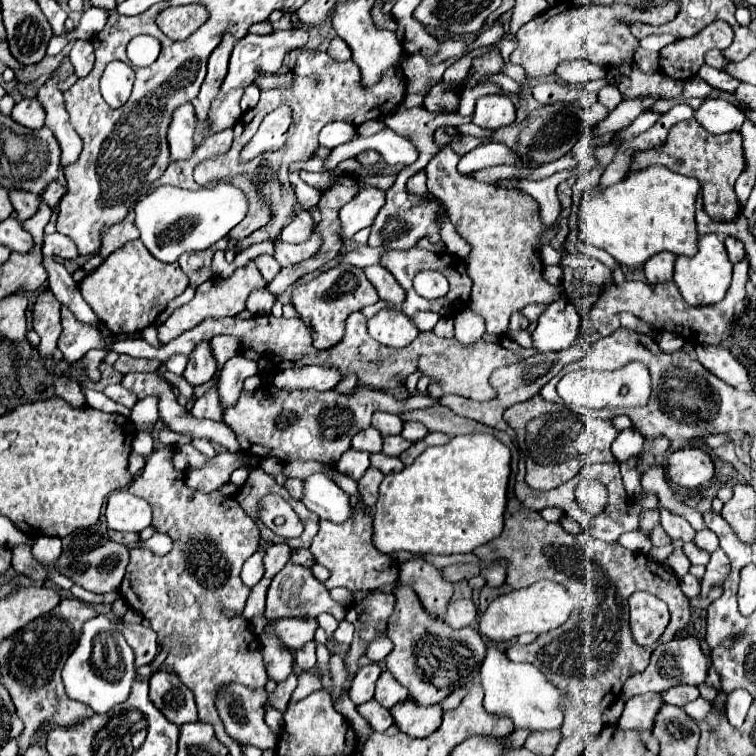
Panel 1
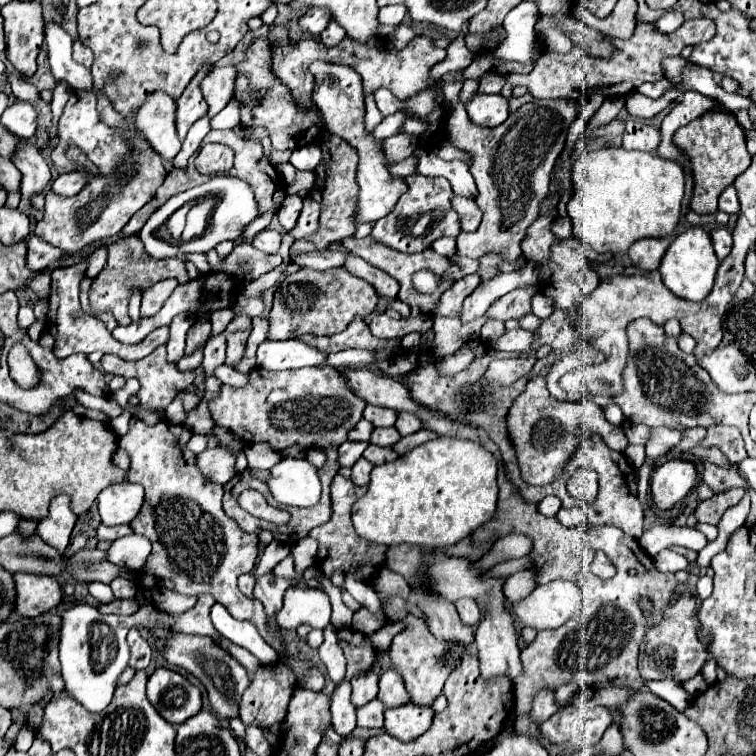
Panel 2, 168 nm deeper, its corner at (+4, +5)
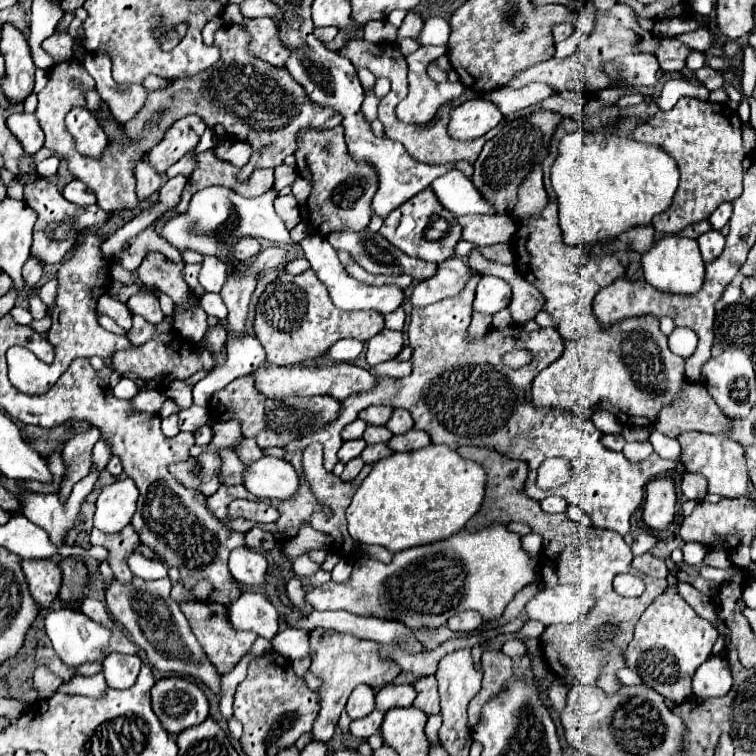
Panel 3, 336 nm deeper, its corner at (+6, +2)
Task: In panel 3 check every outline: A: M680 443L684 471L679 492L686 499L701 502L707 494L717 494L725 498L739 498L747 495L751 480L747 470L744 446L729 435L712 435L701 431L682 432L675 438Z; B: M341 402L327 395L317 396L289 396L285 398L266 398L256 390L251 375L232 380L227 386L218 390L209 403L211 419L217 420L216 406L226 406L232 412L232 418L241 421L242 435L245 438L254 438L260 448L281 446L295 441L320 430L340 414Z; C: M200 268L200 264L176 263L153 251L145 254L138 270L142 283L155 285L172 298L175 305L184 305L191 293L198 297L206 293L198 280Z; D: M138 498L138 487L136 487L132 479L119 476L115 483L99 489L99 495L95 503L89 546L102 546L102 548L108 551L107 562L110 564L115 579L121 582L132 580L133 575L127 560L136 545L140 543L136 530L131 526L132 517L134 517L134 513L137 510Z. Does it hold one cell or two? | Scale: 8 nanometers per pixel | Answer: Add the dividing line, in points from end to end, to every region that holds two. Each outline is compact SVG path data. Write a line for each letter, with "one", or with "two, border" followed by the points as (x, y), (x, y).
A: two, border (685, 469), (699, 472), (705, 478), (707, 493)
B: one
C: two, border (185, 264), (181, 269), (181, 275), (192, 292)
D: two, border (130, 525), (125, 525), (114, 532), (105, 532), (95, 526), (93, 527)

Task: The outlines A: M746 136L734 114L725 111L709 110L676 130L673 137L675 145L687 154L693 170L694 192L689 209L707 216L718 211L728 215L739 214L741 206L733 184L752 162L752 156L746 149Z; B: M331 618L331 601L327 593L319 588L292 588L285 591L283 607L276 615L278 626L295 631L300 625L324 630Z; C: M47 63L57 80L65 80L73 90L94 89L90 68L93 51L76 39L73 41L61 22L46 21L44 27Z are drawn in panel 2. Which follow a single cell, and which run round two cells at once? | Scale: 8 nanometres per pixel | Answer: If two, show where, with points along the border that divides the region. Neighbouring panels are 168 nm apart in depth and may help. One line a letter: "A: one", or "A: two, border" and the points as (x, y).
A: two, border (732, 184), (719, 195), (717, 203), (719, 210)
B: one
C: two, border (73, 41), (72, 57), (79, 64), (89, 68)

